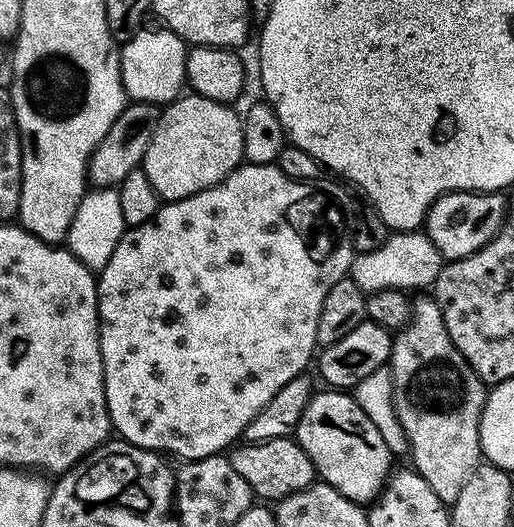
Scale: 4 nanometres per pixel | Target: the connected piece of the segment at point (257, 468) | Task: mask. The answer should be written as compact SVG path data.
M292 436L256 443L237 443L227 453L227 458L235 472L250 485L253 497L260 499L261 496L264 502L275 502L298 490L306 490L317 479L314 462L310 462L306 450L302 450L302 446Z

